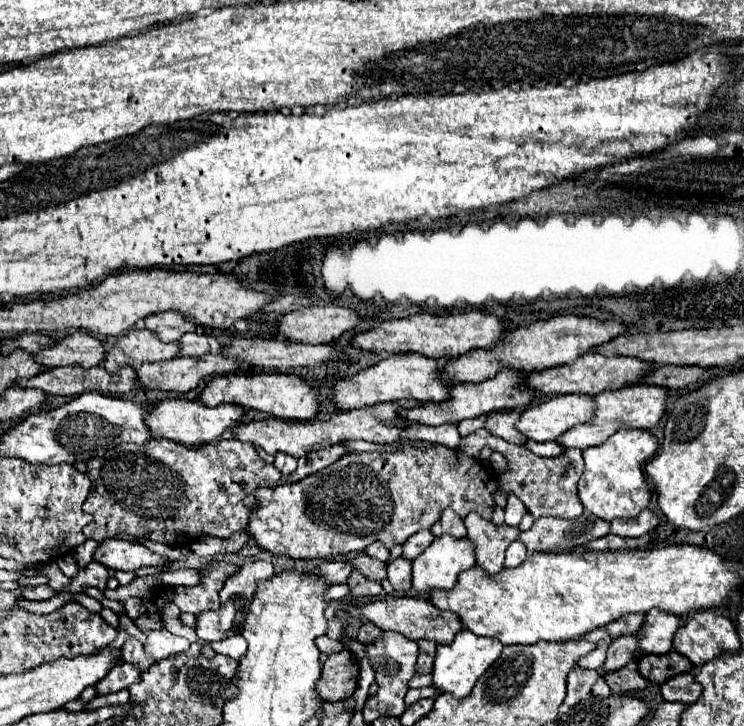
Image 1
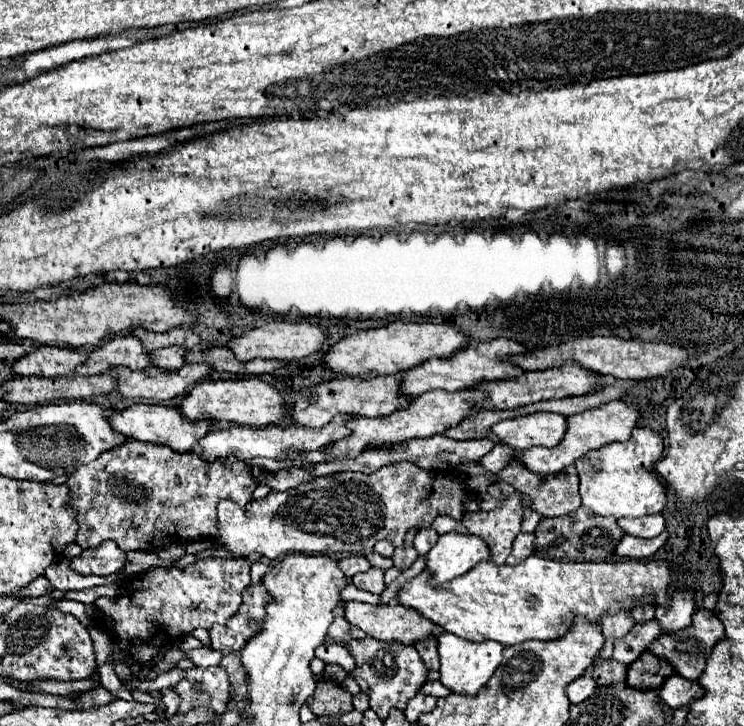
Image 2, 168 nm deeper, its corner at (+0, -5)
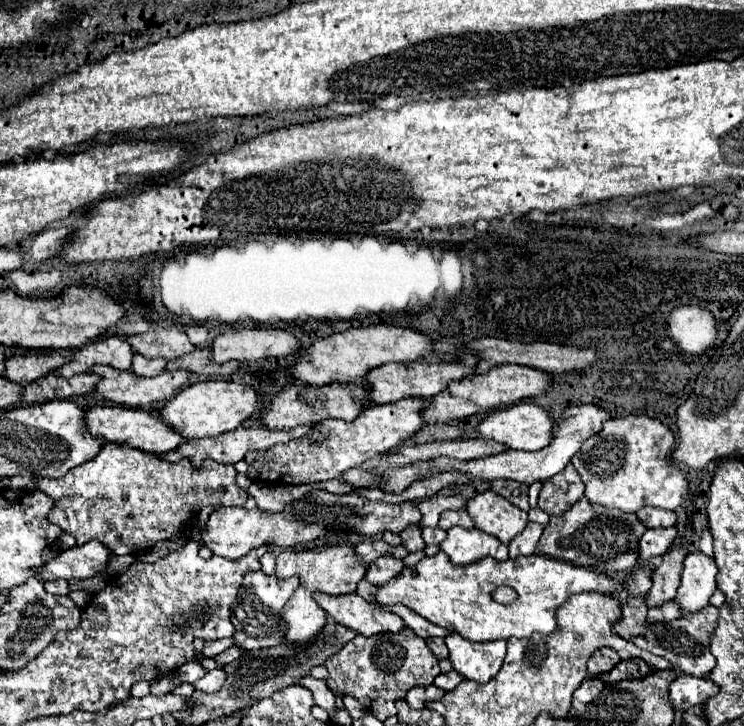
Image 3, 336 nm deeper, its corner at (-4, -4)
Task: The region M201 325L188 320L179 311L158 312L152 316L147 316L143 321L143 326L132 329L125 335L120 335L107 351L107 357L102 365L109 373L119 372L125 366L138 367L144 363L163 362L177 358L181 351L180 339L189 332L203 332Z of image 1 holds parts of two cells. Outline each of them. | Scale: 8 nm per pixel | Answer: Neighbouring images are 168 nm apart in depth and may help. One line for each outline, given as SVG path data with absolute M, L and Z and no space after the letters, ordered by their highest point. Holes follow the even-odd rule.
M179 311L158 312L147 316L143 321L142 328L155 332L162 342L173 343L180 341L184 334L189 332L203 332L201 325L188 320Z
M142 327L120 335L107 351L102 365L109 373L119 372L125 366L138 367L144 363L163 362L177 358L180 341L162 342L155 332Z

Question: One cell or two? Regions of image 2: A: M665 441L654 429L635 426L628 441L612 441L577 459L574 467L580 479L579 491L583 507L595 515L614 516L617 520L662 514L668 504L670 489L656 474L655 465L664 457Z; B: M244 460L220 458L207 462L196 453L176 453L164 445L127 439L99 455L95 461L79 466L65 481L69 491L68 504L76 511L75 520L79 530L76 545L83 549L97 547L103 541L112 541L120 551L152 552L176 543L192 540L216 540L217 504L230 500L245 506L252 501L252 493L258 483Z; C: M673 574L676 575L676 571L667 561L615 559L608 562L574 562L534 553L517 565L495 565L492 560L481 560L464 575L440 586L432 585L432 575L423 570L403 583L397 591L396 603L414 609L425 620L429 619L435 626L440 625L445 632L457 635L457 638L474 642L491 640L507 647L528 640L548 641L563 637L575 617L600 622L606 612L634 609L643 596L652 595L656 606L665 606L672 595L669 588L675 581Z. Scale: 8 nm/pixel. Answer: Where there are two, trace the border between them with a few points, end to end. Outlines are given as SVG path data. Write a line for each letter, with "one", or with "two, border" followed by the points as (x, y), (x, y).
A: one
B: one
C: one

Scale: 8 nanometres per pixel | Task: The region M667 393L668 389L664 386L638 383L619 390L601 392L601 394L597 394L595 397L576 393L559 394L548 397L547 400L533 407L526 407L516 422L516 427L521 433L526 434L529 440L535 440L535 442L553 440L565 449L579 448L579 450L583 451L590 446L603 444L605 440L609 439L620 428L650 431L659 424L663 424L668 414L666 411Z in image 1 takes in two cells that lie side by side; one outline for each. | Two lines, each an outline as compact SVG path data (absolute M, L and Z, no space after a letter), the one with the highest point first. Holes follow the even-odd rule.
M638 383L619 390L605 391L593 397L595 400L595 414L591 423L578 424L567 430L566 434L557 439L557 443L565 449L579 448L583 451L590 446L603 444L620 428L652 430L659 424L663 424L667 416L666 401L668 389L654 384Z
M559 394L542 403L526 407L516 427L535 442L557 441L578 424L591 423L595 400L583 394Z

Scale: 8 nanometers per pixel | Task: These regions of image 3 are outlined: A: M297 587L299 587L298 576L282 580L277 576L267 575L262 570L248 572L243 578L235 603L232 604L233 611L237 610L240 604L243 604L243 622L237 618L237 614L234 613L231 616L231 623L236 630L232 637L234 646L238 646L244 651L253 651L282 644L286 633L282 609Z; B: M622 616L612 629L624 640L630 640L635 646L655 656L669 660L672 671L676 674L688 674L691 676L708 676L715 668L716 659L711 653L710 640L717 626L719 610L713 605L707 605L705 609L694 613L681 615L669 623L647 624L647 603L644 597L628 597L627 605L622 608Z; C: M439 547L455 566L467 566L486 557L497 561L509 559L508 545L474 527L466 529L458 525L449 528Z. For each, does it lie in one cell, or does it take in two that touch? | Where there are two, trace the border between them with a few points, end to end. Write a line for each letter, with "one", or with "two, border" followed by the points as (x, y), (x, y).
A: one
B: one
C: one

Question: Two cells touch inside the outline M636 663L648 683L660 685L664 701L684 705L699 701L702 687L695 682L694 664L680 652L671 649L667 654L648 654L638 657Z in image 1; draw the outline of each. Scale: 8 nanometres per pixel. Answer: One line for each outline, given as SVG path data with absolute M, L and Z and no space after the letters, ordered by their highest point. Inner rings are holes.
M671 649L667 654L648 654L638 657L636 663L643 678L648 680L648 683L657 685L679 674L695 672L694 664L675 649Z
M679 674L676 677L667 679L660 685L661 695L664 701L681 702L684 705L693 704L699 701L702 687L695 682L695 674Z

